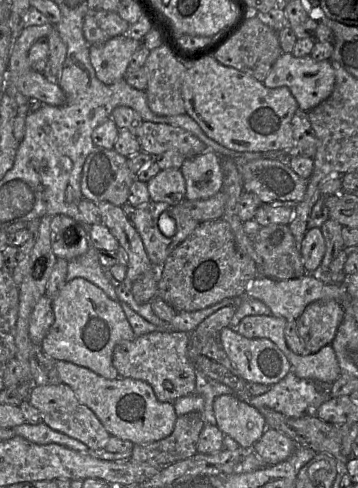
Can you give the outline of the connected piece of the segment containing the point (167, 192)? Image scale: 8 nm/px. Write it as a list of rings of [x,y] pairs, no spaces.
[[[170,168],[160,172],[147,182],[151,201],[183,201],[186,184],[180,169]]]

